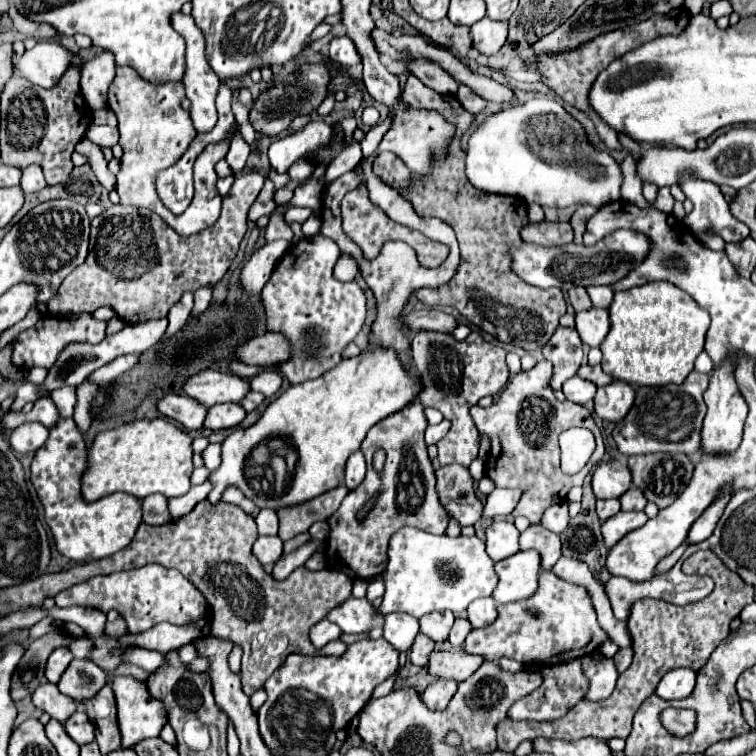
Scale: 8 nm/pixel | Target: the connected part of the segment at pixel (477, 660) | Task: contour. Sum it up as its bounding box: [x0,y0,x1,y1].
[426,650,484,680]

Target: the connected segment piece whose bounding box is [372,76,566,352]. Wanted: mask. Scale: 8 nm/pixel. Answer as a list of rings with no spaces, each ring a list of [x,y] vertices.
[[[408,76],[402,96],[404,104],[408,104],[410,108],[436,110],[444,116],[444,120],[456,124],[456,136],[452,138],[452,144],[448,144],[448,156],[444,158],[444,164],[436,164],[436,168],[432,168],[432,172],[418,182],[418,188],[398,188],[398,158],[392,152],[380,152],[372,164],[374,174],[382,182],[388,182],[392,188],[396,188],[412,204],[418,216],[434,216],[450,224],[460,244],[460,264],[452,280],[436,290],[418,288],[414,296],[426,306],[456,308],[464,318],[468,318],[480,330],[492,334],[500,342],[514,344],[528,352],[544,348],[544,344],[558,328],[560,316],[566,314],[566,302],[560,288],[542,290],[524,284],[524,280],[520,280],[510,270],[512,260],[508,256],[508,244],[522,242],[520,228],[528,222],[526,206],[512,196],[478,196],[482,192],[472,188],[472,184],[468,182],[464,174],[466,156],[460,148],[460,136],[470,126],[472,114],[462,108],[456,96],[438,94],[424,86],[420,80],[416,80],[416,76]]]

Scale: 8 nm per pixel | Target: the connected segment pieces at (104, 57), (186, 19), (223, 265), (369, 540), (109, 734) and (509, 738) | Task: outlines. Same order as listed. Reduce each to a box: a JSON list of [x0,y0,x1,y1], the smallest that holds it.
[[80,50,116,110],[170,12,220,132],[46,172,264,324],[326,400,448,580],[84,684,120,754],[498,550,754,752]]

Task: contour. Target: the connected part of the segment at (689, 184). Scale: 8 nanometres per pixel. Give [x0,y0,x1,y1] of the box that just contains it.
[680,172,748,242]

